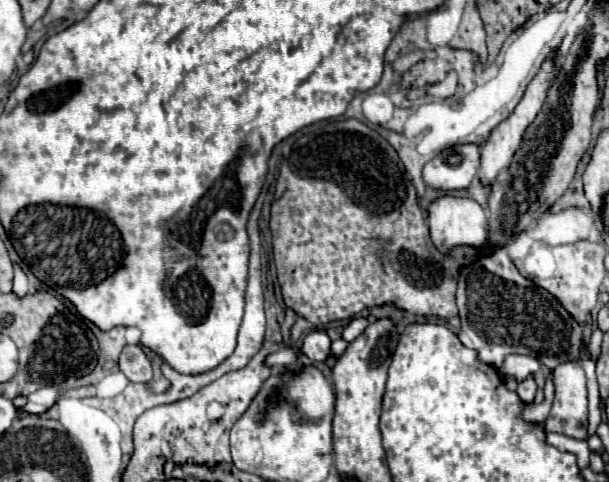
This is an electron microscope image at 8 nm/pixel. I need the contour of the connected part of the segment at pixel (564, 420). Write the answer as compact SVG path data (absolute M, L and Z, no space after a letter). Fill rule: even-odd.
M568 362L554 370L556 396L544 432L558 432L576 440L588 438L588 392L586 376L578 362Z

